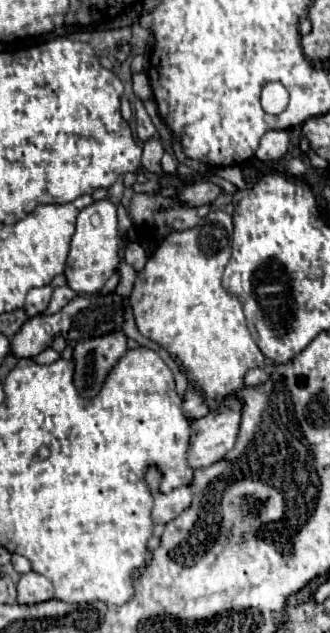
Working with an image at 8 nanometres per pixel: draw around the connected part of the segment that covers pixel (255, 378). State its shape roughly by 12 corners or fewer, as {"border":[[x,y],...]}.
{"border":[[262,368],[248,370],[246,386],[260,386],[268,374]]}

